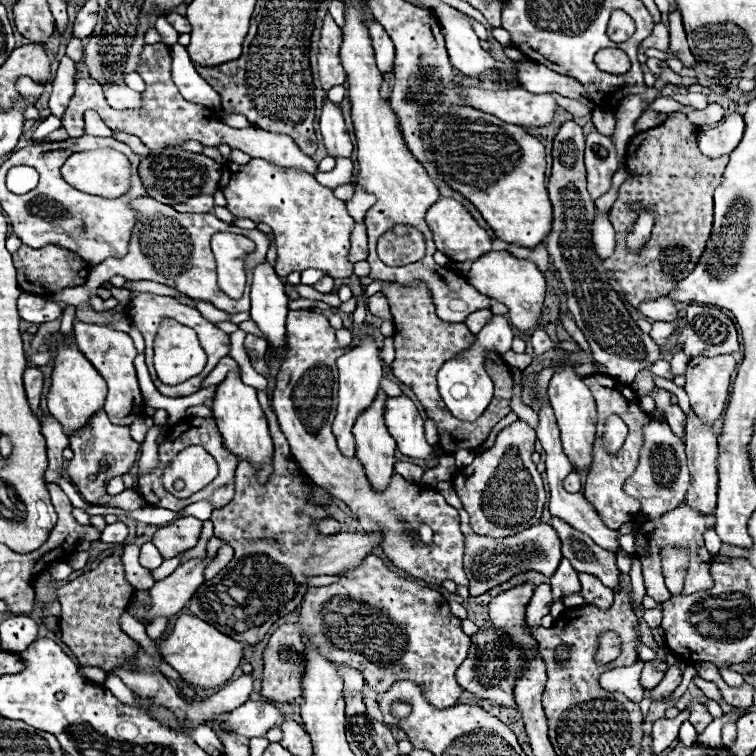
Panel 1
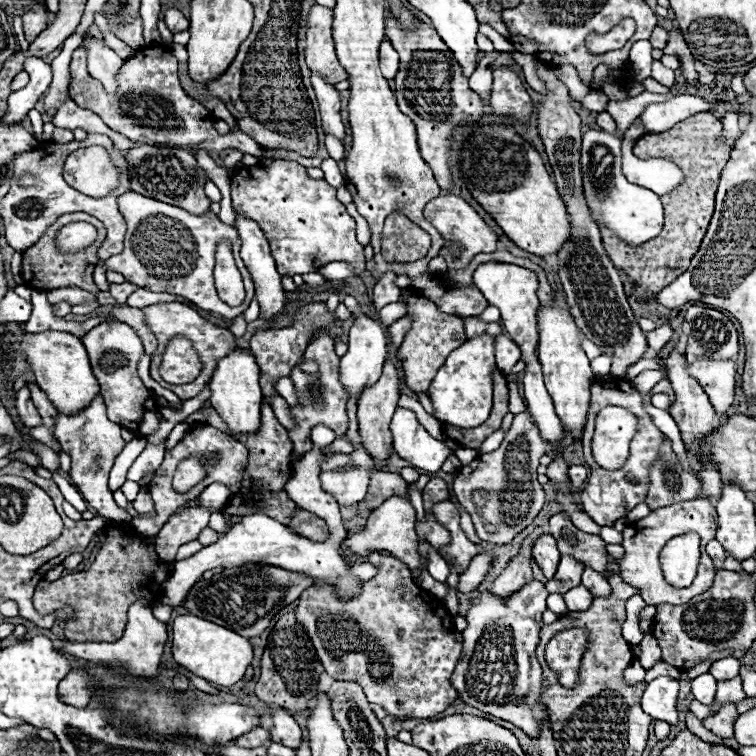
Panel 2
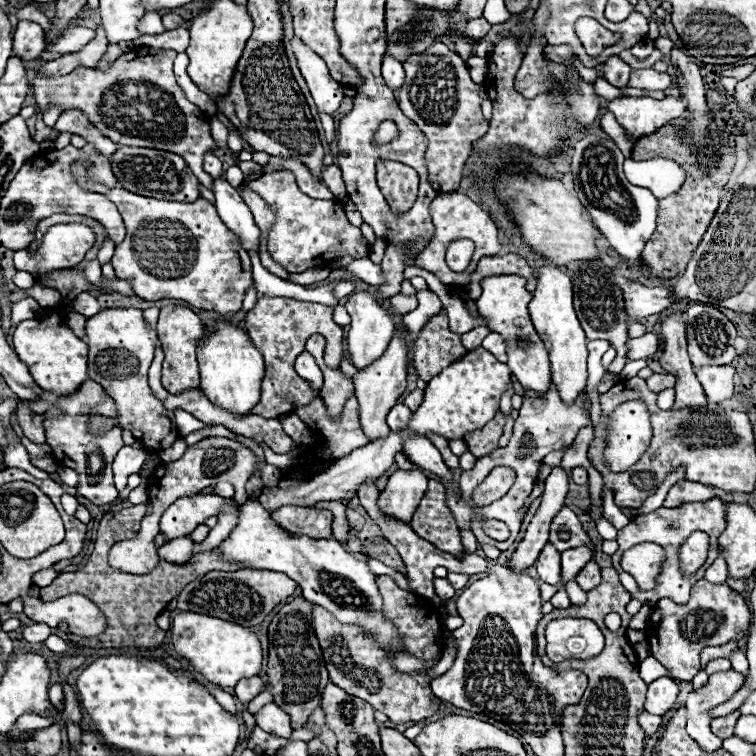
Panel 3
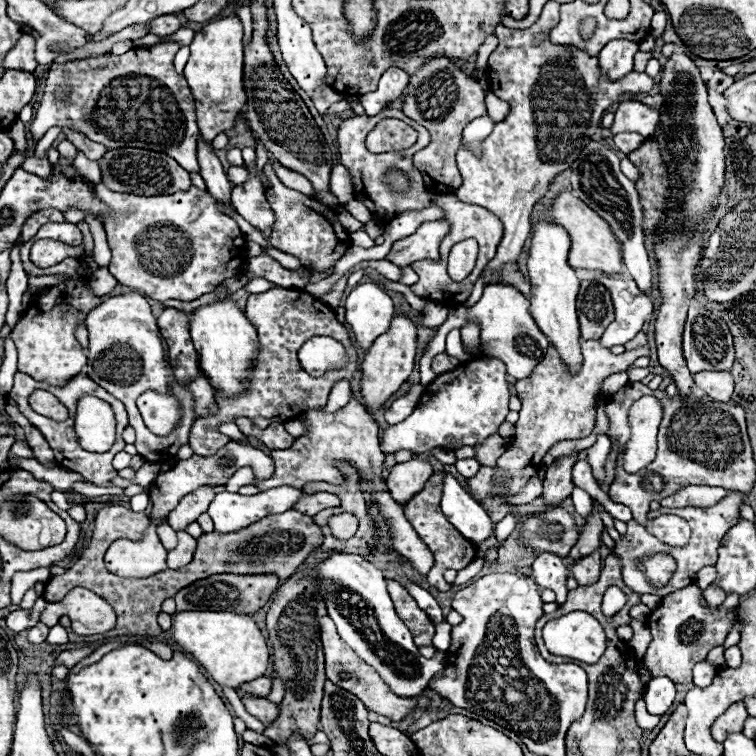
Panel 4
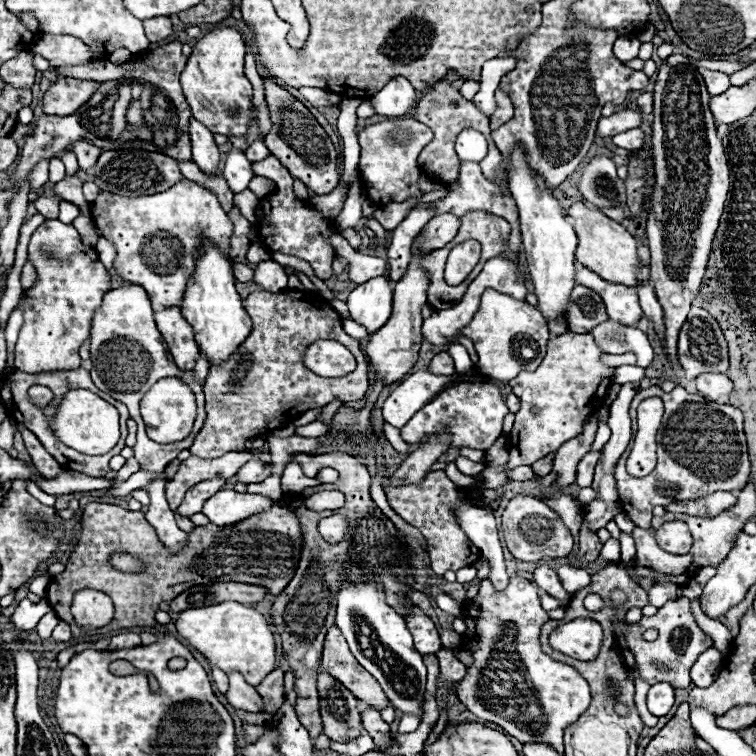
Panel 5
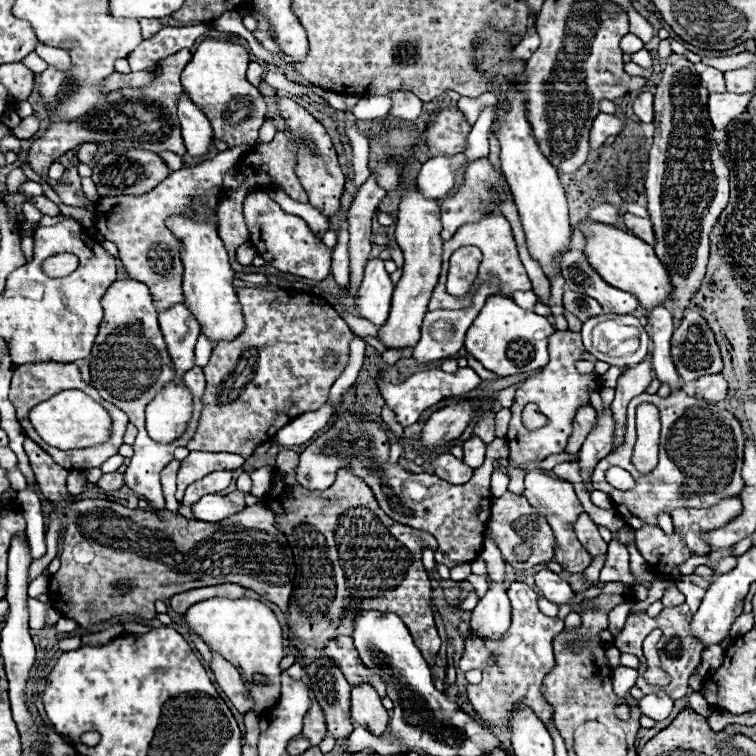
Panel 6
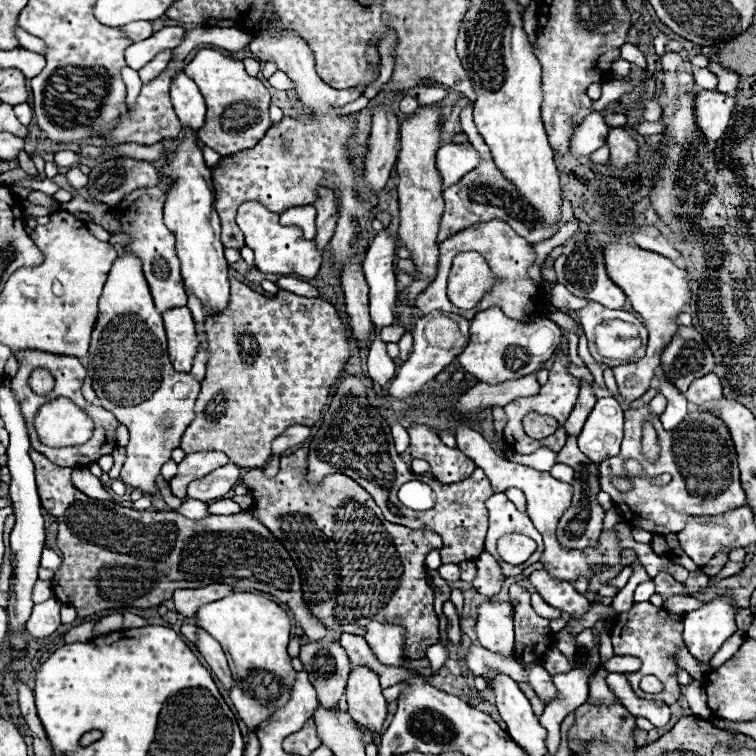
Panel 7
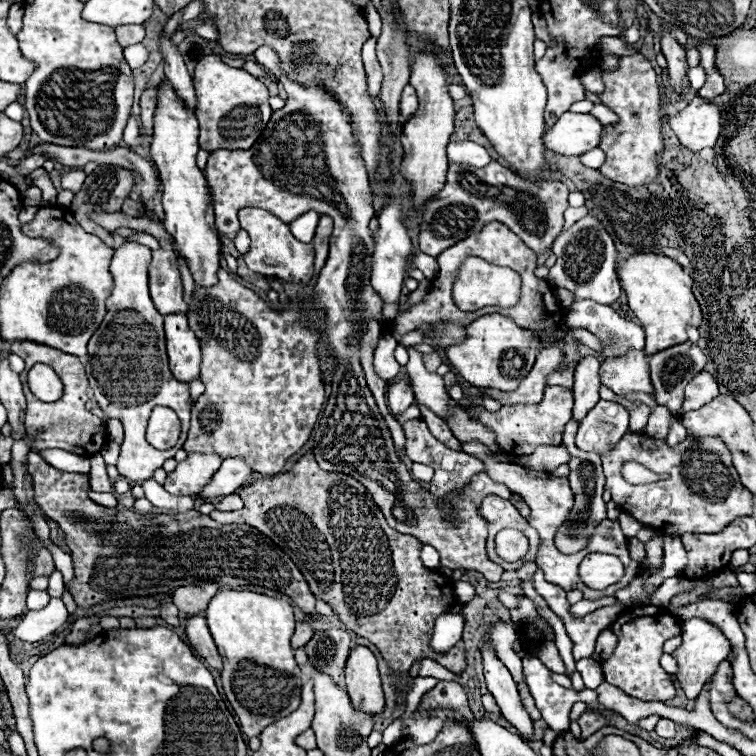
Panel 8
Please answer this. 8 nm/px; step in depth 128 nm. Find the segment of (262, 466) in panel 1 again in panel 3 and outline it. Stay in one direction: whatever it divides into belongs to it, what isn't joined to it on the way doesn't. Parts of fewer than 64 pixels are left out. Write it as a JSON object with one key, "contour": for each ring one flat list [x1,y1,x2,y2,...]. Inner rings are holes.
{"contour":[[218,324,210,330,210,334,202,340,198,350,200,362,200,390,216,404,228,412,236,412,236,416,246,416,260,400,260,380,264,378,264,360,260,350,252,344,250,336,242,332,238,326]]}

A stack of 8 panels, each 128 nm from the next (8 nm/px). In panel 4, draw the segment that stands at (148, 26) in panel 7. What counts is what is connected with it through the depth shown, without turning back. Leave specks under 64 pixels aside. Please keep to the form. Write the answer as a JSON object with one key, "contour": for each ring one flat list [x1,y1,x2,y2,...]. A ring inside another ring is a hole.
{"contour":[[166,14,166,16,158,16,150,22,150,34,156,36,168,36,172,32,176,32,180,26,180,20,174,14]]}

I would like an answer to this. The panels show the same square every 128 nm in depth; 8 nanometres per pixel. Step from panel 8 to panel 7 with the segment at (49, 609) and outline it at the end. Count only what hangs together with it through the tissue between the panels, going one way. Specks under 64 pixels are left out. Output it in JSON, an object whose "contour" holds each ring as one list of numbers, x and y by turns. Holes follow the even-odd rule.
{"contour":[[56,598,34,604,32,616,26,624,26,632,30,632,34,638,46,638,54,634,60,626,60,608,62,604]]}

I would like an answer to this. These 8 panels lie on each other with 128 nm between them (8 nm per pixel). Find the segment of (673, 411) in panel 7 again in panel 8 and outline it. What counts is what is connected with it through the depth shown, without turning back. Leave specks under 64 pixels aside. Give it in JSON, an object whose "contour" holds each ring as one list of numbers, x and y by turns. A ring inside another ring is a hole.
{"contour":[[672,414,672,424,670,424,670,430,668,430,668,438,666,438,666,442,668,444,678,444,678,442,682,442,684,438,686,438,686,428,684,428,684,424,682,424,682,420,680,420,680,416,682,414]]}

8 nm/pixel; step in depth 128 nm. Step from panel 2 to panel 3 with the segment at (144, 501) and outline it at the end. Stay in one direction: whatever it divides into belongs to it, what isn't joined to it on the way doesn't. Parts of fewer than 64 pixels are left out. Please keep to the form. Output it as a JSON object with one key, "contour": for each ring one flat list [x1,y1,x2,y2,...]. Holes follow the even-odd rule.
{"contour":[[136,504,136,506,124,508,120,512,104,514,100,520,98,532,96,532,94,552,92,552,88,564,78,572,64,572,48,588,40,588,40,600,44,600,44,602,56,600,56,598,72,594,72,592,80,592,80,594,92,598,92,602,106,614,106,622,108,622,106,632,100,636,92,636,92,638,76,636,69,632,67,624,60,623,58,628,67,634,70,642,86,646,86,648,120,648,120,646,122,648,124,646,158,648,162,644,166,632,156,626,156,616,162,610,166,610,170,600,176,598,186,584,192,582,192,574,204,576,210,570,224,570,224,572,238,570,238,566,224,562,216,550,208,550,208,552,200,552,200,554,192,556,192,562,188,566,176,566,176,564,168,564,166,560,160,560,160,564,148,574,128,574,128,572,110,568,108,552,110,552,112,544,134,538,140,530,140,520,146,516,146,510,148,510,148,504]]}

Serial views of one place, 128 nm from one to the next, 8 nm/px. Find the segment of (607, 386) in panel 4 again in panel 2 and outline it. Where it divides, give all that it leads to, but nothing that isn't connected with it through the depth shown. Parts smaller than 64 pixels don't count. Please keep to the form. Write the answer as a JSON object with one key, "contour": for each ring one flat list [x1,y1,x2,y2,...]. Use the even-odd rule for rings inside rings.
{"contour":[[540,64,538,74,550,90,546,94,546,100,540,102,542,108,540,108,540,118,538,118,538,130,540,130,540,138,544,140,544,148,546,148,548,160,554,170,554,182,556,182,558,194,564,200,566,212,570,216,568,244,560,248,560,252,556,252,558,278,564,286,566,300,568,300,572,318,576,320,576,326,586,334,588,340,592,340,604,354,612,358,612,374,618,378,628,378,626,370,638,360,642,360,648,350,646,336,640,330,632,314,632,308,626,300,620,274,604,252,598,224,592,220,588,202,584,198,582,166,580,166,580,146,582,146,580,116,570,104,568,88,554,76,554,70]]}

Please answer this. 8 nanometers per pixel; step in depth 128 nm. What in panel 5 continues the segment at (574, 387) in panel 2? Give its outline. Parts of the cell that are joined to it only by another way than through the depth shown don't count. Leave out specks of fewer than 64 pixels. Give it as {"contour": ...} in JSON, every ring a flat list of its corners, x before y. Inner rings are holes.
{"contour":[[520,150,512,152,510,156,510,192,516,200,520,212,520,226,522,226,522,240,526,248,528,260,528,274,534,284,534,294,538,296,538,310,544,314,548,322,558,318,566,318,566,310,570,306,570,294,576,286,574,276,574,250,576,250,576,232,568,218,564,216,560,202,552,196,552,190,544,188,544,182,532,176,530,168,526,166,524,154]]}

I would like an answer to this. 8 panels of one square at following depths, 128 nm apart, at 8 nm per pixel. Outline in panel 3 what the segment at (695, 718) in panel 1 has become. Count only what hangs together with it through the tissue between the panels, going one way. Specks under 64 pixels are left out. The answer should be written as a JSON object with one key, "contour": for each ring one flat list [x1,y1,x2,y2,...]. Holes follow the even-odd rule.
{"contour":[[734,710,734,712,732,712,732,714,728,714,728,716,714,718,714,720,712,720,712,724,710,724,712,732,714,732,716,736,720,736,722,740,724,740,724,738,728,738,728,736,732,736,732,734,734,734,734,724,736,724,738,716,740,716,740,712,738,712,738,710]]}

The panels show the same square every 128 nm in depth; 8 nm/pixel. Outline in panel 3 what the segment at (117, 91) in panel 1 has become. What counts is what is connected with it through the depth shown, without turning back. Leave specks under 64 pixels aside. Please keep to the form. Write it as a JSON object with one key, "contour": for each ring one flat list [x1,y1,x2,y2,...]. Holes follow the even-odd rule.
{"contour":[[74,26,62,32,62,36,52,42,52,46,48,46,46,50,50,52,60,52,60,54,68,54,68,52,78,52,80,48,84,48,88,42,92,42,96,38,96,32,84,26],[118,42,118,44,108,44,108,48,106,48,106,52,102,54,102,58,96,62,96,66,94,68,98,68,98,70,106,70,108,68,108,64,112,64,112,60,118,60,124,52,130,52,134,46,132,46,132,42]]}

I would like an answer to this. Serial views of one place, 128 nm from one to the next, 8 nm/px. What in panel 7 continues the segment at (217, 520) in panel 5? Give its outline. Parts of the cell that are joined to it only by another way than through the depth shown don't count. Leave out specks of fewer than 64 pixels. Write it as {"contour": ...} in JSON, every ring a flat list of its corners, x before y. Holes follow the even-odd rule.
{"contour":[[184,500,184,504,178,508,180,514,184,514,186,518,192,518,192,520,202,520,206,518,210,512,208,512,208,502,202,502,202,500]]}

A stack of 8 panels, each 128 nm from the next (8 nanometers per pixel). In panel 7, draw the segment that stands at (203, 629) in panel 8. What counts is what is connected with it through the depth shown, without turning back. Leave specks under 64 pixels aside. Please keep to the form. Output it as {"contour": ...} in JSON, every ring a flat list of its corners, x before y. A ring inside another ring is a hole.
{"contour":[[200,630,198,650,204,656,204,660,210,664,210,670,216,674,216,678,224,684,224,688,230,690,230,686,232,686,232,672,228,668,226,656,224,656,220,644,210,634,206,634,204,630]]}

